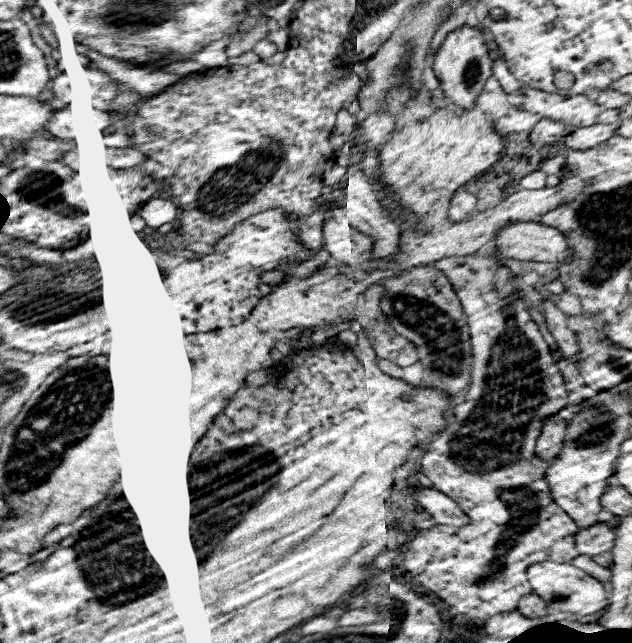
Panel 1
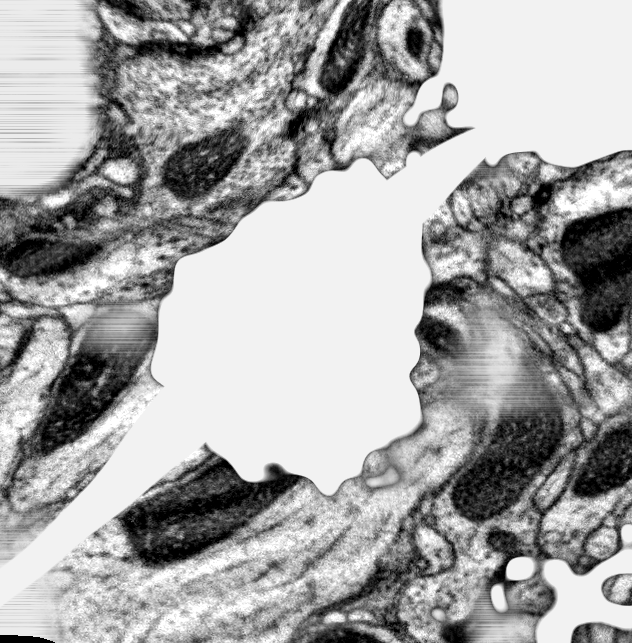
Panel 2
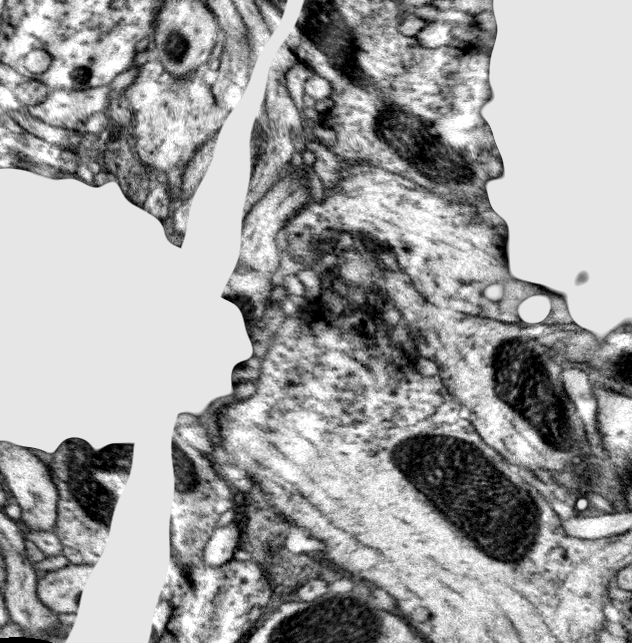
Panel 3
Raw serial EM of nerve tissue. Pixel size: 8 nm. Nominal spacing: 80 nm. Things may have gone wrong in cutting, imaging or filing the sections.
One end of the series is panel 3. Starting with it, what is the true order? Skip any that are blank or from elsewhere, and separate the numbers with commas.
3, 1, 2

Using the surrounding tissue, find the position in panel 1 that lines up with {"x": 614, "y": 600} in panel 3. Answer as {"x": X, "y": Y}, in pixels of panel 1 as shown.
{"x": 4, "y": 634}

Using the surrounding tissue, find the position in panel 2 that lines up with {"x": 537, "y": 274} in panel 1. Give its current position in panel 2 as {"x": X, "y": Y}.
{"x": 542, "y": 311}

